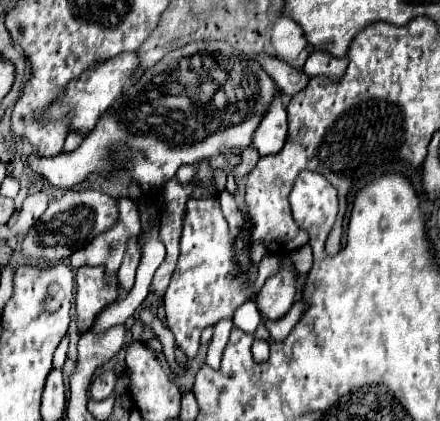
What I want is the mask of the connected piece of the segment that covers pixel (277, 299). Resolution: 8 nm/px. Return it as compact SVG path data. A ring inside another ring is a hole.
M287 261L277 275L265 281L265 285L255 297L255 303L263 317L277 321L291 309L293 301L295 301L295 275L291 271L291 263Z

